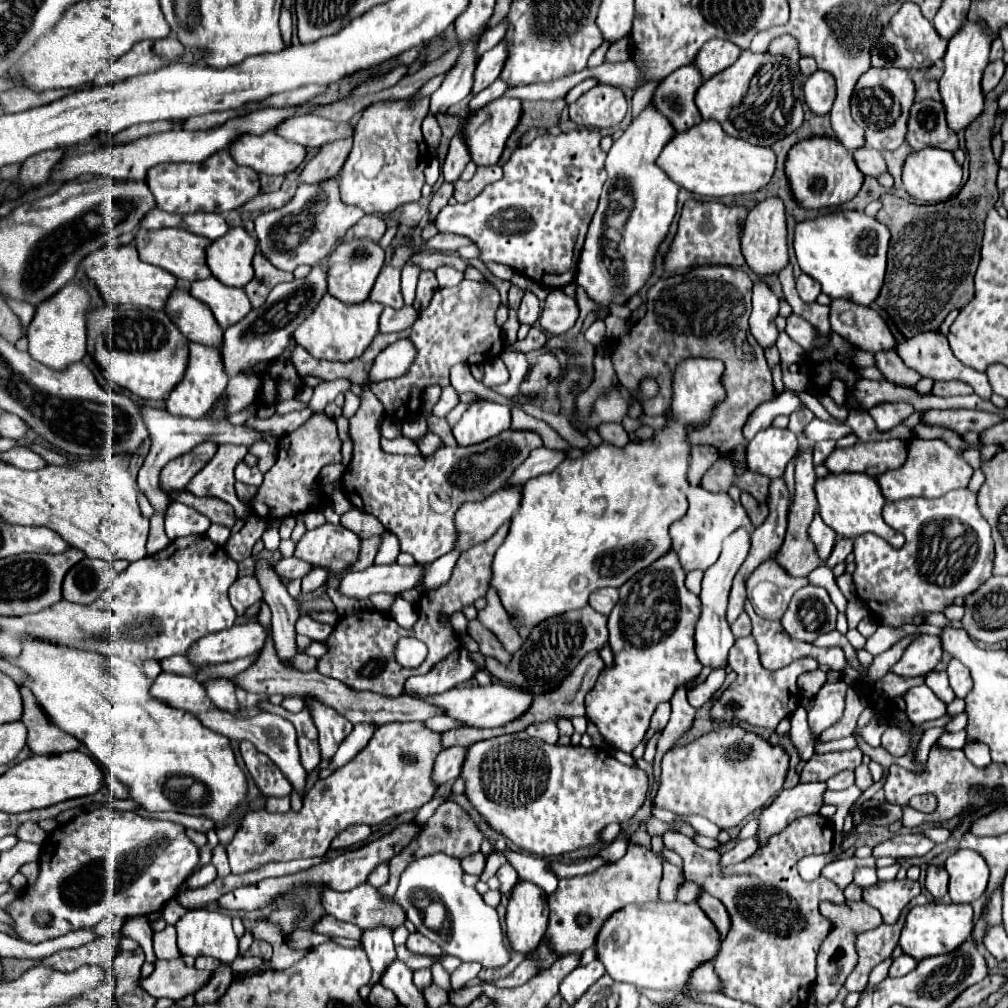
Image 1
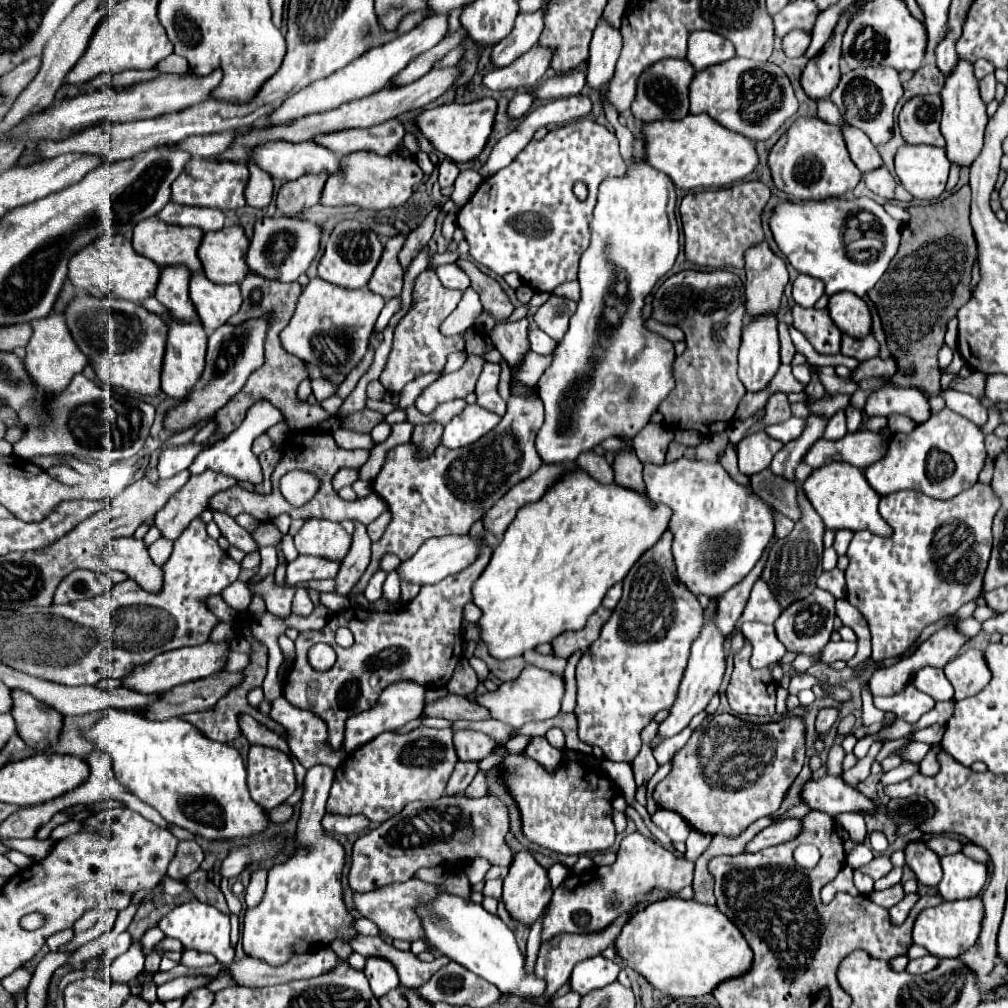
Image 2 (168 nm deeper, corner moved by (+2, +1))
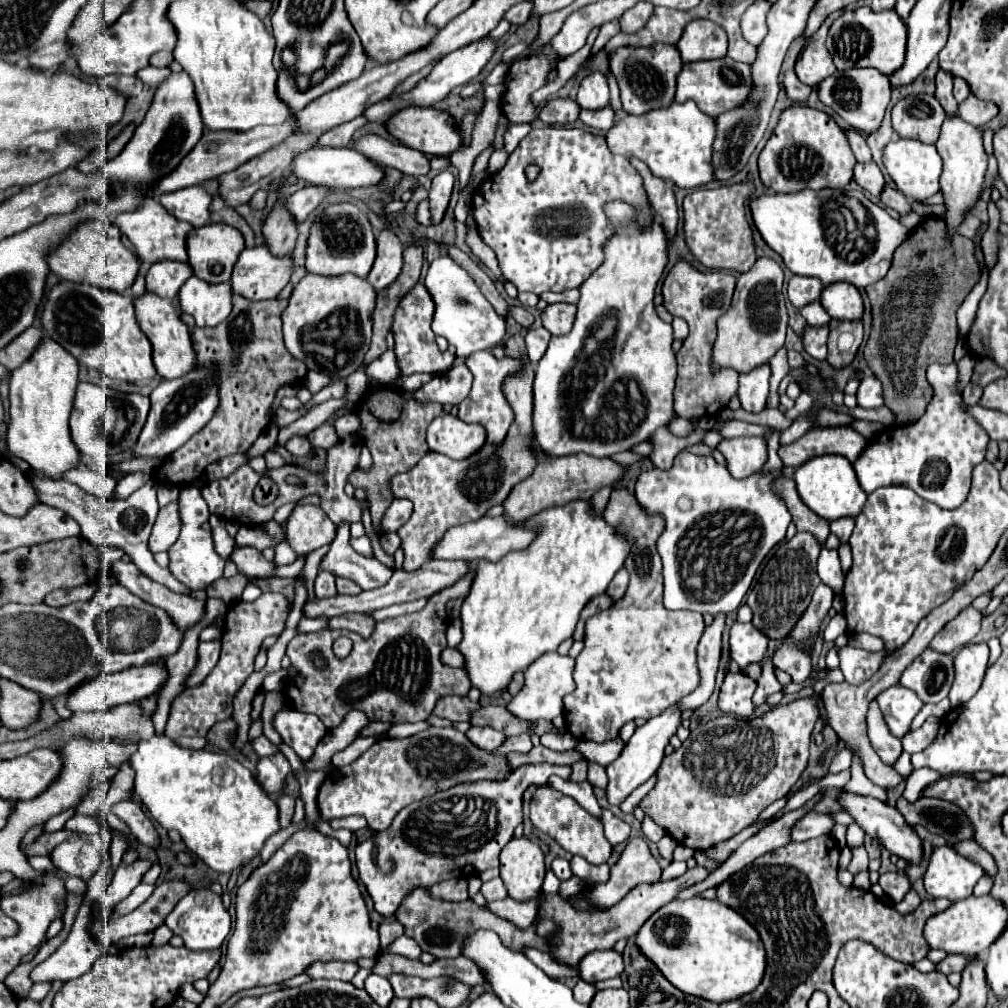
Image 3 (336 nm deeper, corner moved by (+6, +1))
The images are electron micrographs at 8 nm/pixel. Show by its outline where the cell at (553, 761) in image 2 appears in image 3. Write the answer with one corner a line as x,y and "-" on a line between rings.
547,762
521,764
501,784
489,780
463,782
405,806
387,830
373,832
355,848
359,878
373,898
375,910
389,918
413,886
427,888
449,878
467,878
487,868
497,868
499,852
505,848
505,842
511,840
513,830
523,822
523,790
527,786
547,784
553,774
569,780
571,766

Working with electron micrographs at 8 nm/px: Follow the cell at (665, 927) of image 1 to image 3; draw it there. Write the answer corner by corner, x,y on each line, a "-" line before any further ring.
689,898
669,902
641,926
635,936
635,946
683,994
705,998
717,1004
747,994
761,982
761,974
765,972
765,948
761,946
761,938
757,938
757,930
753,930
745,918
739,918
735,910
721,906
717,900

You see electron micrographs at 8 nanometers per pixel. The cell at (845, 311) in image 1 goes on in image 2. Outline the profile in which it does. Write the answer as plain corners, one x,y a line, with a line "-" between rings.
849,292
833,294
829,298
827,310
843,334
849,334
853,338
865,338
871,334
871,312
865,300

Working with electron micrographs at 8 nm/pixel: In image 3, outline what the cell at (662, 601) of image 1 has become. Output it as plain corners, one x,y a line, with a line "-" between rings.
625,486
611,492
603,516
611,526
635,538
635,546
625,562
631,580
621,600
589,618
585,626
585,648
575,658
573,678
577,688
563,698
567,730
577,740
593,740
599,744
615,740
623,724
637,718
649,720
699,686
697,644
705,628
699,612
671,612
663,606
663,566
655,544
665,530
665,518
661,514
649,514

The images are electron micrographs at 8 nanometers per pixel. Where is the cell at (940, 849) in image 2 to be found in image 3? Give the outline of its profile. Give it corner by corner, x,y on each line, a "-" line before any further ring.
963,840
963,842
955,842
953,848
955,848
955,852
959,852
961,856
977,862
987,874
995,876
997,866
995,866
995,862
993,862
993,856
989,856
981,846
977,846
977,842
973,842
973,840

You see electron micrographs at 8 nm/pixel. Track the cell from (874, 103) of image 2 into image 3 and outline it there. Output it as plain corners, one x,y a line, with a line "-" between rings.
851,68
845,72
835,72
833,76
825,78
819,90
819,100
829,106
835,114
839,114
847,124
851,124
855,130
861,130
865,134
873,134
885,116
885,108
891,100
891,82
889,76
881,74
879,70
873,68

